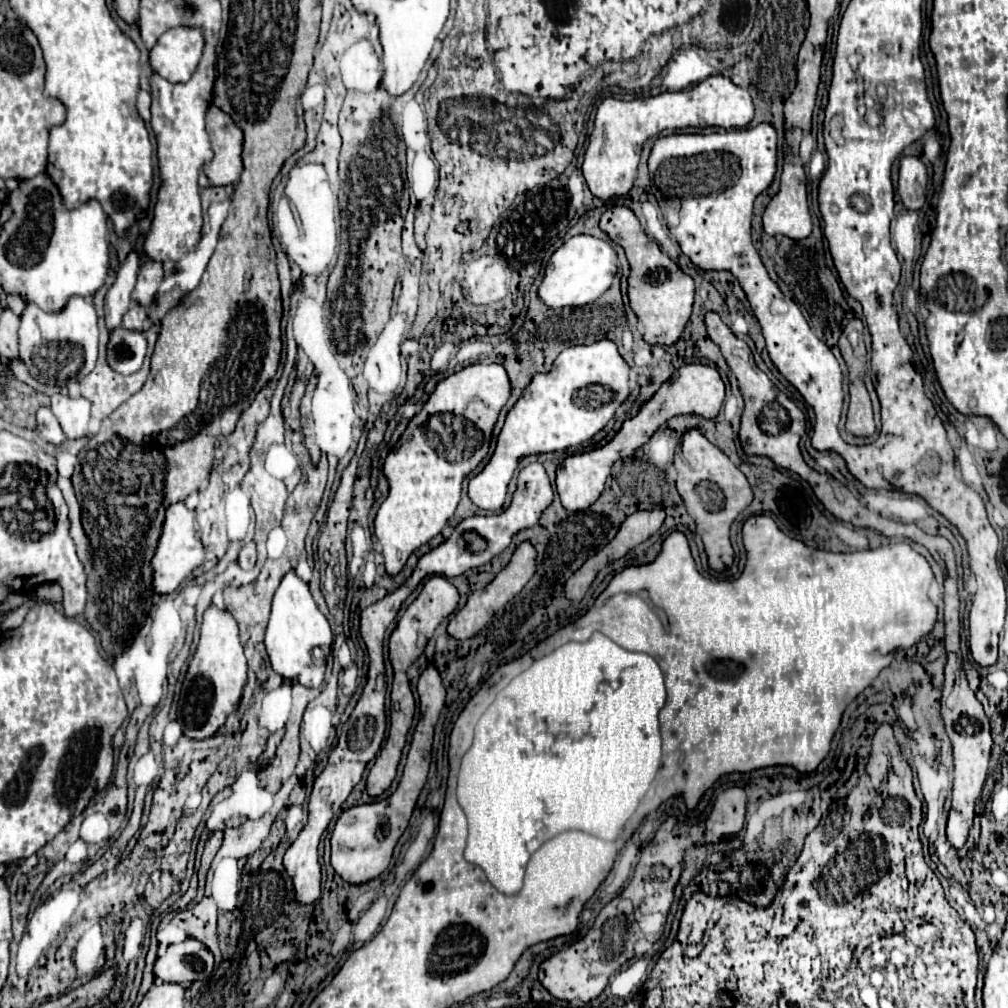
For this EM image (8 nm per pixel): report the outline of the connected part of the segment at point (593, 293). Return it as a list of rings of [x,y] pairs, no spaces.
[[[575,235],[567,239],[549,259],[545,267],[543,281],[537,289],[539,299],[551,307],[551,309],[561,309],[561,307],[583,307],[587,303],[593,303],[597,297],[601,297],[617,271],[615,265],[617,257],[613,247],[607,241],[601,241],[591,235]]]

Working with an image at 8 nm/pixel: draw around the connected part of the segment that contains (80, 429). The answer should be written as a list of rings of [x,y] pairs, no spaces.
[[[63,393],[51,395],[51,411],[59,419],[69,439],[89,433],[89,401],[85,397],[69,397]]]

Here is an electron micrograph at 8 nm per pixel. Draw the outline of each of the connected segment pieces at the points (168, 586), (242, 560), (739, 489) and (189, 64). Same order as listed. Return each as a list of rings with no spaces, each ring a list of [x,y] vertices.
[[[183,503],[169,505],[165,511],[165,521],[161,527],[161,537],[157,541],[157,549],[153,555],[153,591],[159,595],[173,593],[183,579],[187,579],[197,565],[203,563],[203,545],[197,539],[193,511],[189,511]]]
[[[247,543],[247,545],[241,547],[237,563],[239,563],[239,567],[243,567],[243,569],[251,569],[251,567],[255,565],[255,557],[257,557],[257,553],[255,553],[255,543]]]
[[[689,429],[683,435],[673,463],[677,469],[677,491],[685,503],[687,513],[693,517],[697,529],[701,531],[709,567],[723,571],[733,563],[733,547],[729,541],[731,523],[753,501],[753,491],[745,475],[729,461],[729,457],[719,447],[707,441],[699,429]]]
[[[177,27],[159,37],[149,53],[149,65],[169,81],[189,81],[203,49],[201,29]]]

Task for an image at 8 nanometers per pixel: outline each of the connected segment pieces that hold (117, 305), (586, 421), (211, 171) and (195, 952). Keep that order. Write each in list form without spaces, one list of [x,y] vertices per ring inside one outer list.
[[[131,249],[127,259],[119,265],[117,277],[105,295],[105,321],[109,331],[121,325],[121,317],[129,309],[137,271],[139,271],[139,255],[135,249]]]
[[[609,339],[563,349],[553,363],[553,371],[545,375],[537,373],[517,403],[509,409],[489,463],[469,481],[469,499],[485,511],[501,509],[507,483],[521,457],[561,451],[599,433],[617,407],[627,399],[629,373],[629,365],[619,355],[617,345]]]
[[[211,105],[207,109],[207,133],[213,149],[213,161],[205,163],[203,173],[213,185],[231,185],[241,175],[241,143],[243,135],[229,115]]]
[[[197,939],[169,945],[167,953],[155,961],[153,973],[163,983],[183,983],[207,979],[213,971],[213,953]]]

